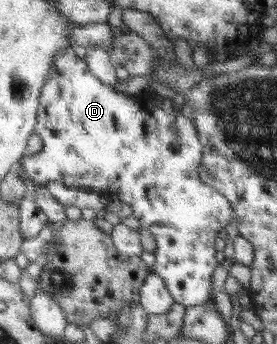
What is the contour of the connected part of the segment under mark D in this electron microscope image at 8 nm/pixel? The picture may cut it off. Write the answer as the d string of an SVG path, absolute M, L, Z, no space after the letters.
M71 46L66 47L66 49L56 53L56 59L54 59L54 64L52 64L52 71L50 71L50 77L48 77L48 84L44 85L44 91L42 91L42 97L40 97L40 120L36 133L41 136L45 146L42 151L34 154L28 153L28 156L23 159L24 171L34 184L48 185L51 182L63 182L71 187L98 191L109 199L116 198L132 206L133 214L131 216L138 219L140 225L154 236L158 245L158 248L153 253L156 260L153 264L152 272L165 280L168 292L174 297L175 302L183 304L185 307L196 307L202 306L206 302L212 302L216 298L216 286L212 286L212 278L214 279L214 270L220 266L220 260L216 260L216 256L220 256L220 250L216 250L215 243L220 236L224 236L224 232L228 232L228 228L232 228L232 225L237 223L237 217L227 197L215 188L212 188L211 185L204 184L204 181L200 180L200 164L203 163L204 158L203 141L200 141L200 134L196 132L194 120L188 119L188 116L184 116L181 110L172 106L172 97L170 100L166 100L166 97L160 98L160 106L158 108L152 108L152 110L144 108L144 104L140 104L140 100L137 100L135 95L119 93L115 88L108 87L103 81L96 78L96 75L90 74L90 70L86 66L86 60L78 58Z

